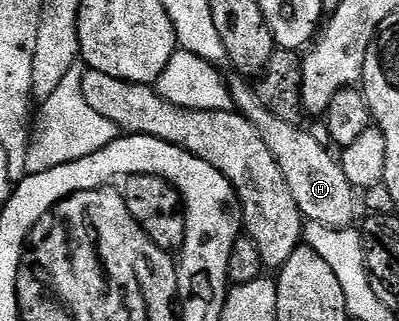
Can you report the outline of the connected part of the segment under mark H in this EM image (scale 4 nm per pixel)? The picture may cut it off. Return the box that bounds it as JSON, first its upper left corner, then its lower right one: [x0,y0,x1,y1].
[226,74,358,229]

